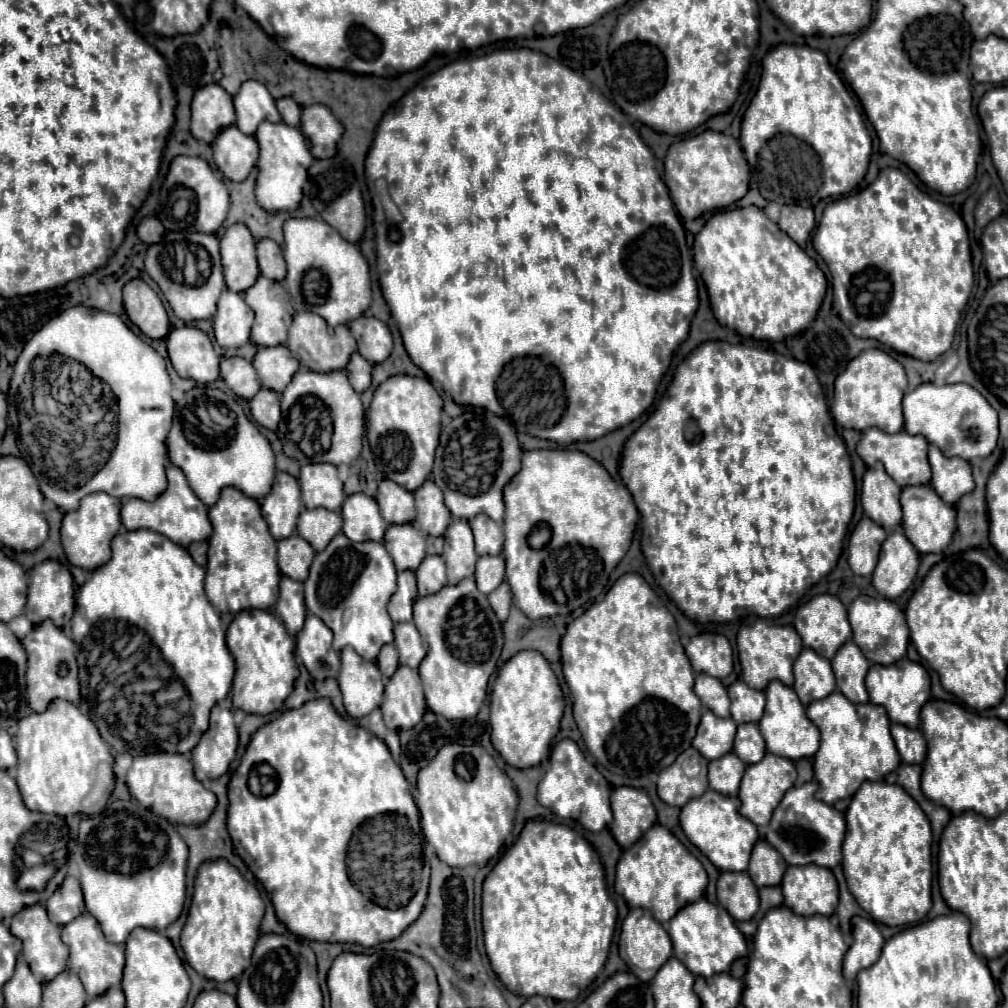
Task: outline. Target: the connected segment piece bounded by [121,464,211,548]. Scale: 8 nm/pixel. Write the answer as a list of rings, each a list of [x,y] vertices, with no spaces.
[[[169,464],[167,466],[167,488],[163,494],[159,494],[155,500],[141,500],[141,498],[127,498],[121,506],[121,522],[127,530],[139,530],[147,528],[159,534],[165,534],[171,542],[187,548],[191,542],[205,540],[211,534],[211,522],[207,518],[207,506],[195,496],[195,492],[189,488],[183,470]]]

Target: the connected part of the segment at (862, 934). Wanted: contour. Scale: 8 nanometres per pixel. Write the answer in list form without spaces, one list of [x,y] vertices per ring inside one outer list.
[[[855,916],[851,924],[853,924],[853,944],[843,960],[843,976],[847,982],[853,982],[859,970],[871,966],[879,958],[885,942],[873,920]]]

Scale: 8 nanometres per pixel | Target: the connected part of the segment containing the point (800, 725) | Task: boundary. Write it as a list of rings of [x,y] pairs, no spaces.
[[[775,680],[775,682],[767,684],[765,698],[767,698],[767,706],[765,706],[763,718],[759,720],[759,732],[763,734],[767,752],[783,756],[783,758],[791,758],[791,760],[811,758],[819,750],[819,730],[807,718],[805,706],[799,702],[795,690],[791,686],[783,686],[783,682]]]

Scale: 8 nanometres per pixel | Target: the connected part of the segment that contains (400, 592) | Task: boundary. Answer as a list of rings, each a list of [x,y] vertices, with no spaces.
[[[411,570],[397,574],[397,590],[387,602],[387,610],[391,620],[397,622],[411,622],[413,620],[413,602],[417,598],[415,574]]]

